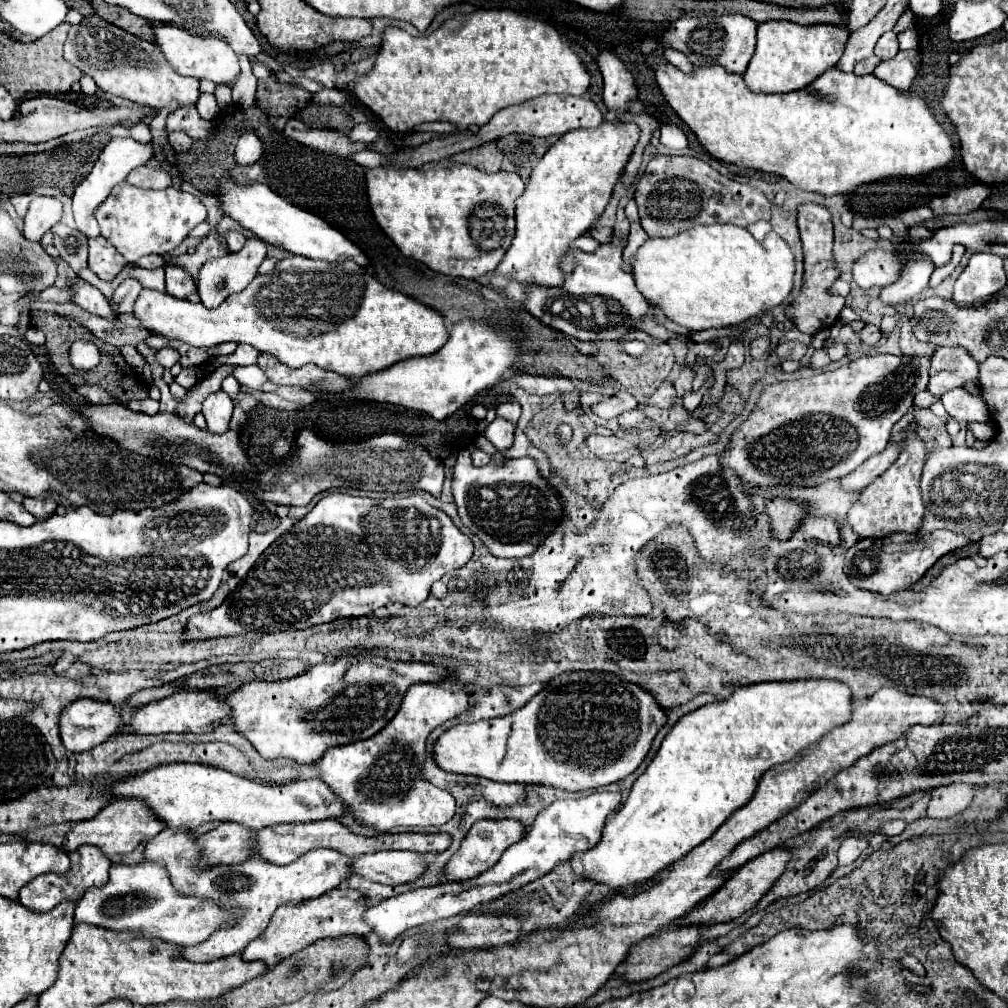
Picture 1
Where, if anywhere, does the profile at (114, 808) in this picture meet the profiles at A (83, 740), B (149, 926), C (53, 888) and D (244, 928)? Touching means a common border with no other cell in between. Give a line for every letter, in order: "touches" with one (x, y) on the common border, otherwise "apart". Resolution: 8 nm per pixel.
A: apart
B: touches (126, 864)
C: touches (95, 847)
D: touches (148, 841)

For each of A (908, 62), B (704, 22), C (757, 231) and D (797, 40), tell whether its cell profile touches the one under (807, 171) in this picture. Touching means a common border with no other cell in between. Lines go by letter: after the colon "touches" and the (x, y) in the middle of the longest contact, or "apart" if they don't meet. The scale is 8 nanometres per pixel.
A: touches (889, 84)
B: touches (721, 67)
C: apart
D: touches (783, 92)

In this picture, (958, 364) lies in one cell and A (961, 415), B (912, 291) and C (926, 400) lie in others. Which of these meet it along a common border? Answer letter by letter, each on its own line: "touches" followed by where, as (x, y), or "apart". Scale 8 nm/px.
A: touches (950, 389)
B: apart
C: touches (932, 393)

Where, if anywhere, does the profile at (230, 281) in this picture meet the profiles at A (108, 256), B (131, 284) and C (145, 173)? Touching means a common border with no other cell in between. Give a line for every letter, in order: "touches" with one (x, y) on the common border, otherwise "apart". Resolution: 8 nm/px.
A: apart
B: apart
C: apart

